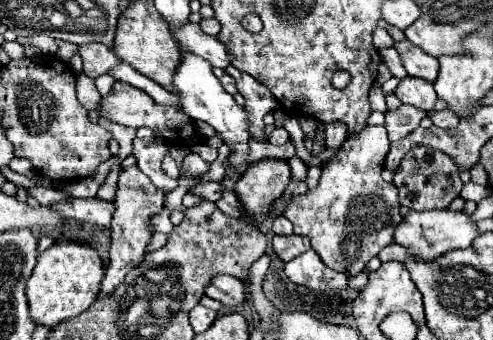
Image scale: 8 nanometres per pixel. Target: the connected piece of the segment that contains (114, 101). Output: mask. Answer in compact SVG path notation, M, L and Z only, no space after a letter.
M114 83L110 93L106 97L100 99L100 111L102 111L102 117L118 123L118 125L126 125L126 127L132 127L132 129L138 129L138 127L148 127L152 129L156 135L172 141L172 143L190 143L194 137L196 137L196 129L194 129L194 123L188 115L184 115L182 111L174 109L174 107L164 107L164 105L158 105L150 95L146 95L144 91L128 85L128 83Z

